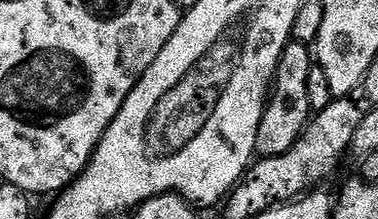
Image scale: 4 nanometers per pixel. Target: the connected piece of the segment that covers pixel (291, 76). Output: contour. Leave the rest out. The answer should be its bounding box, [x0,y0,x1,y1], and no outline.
[255,42,315,157]

